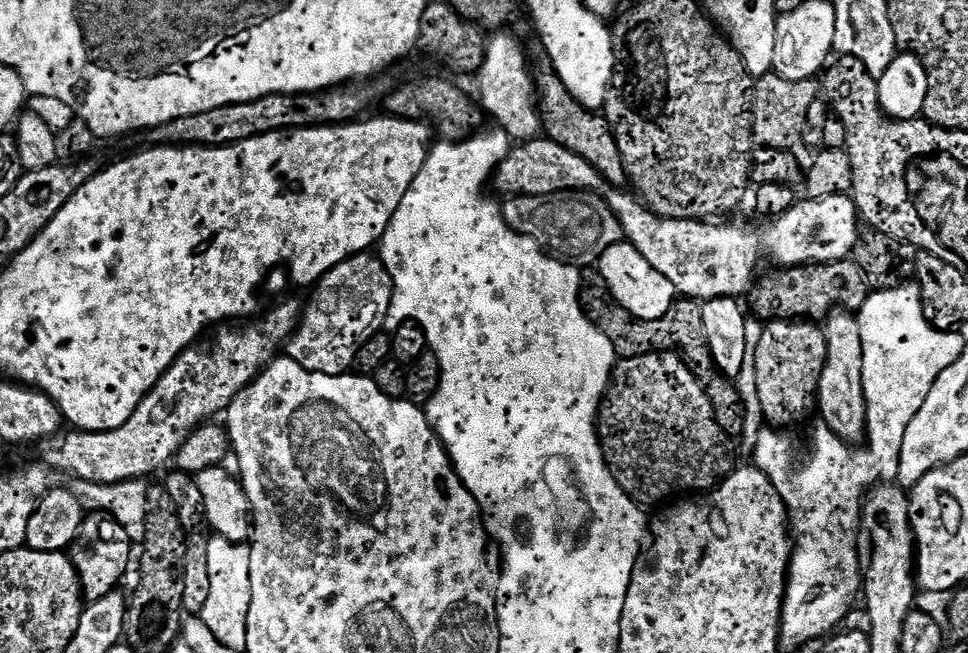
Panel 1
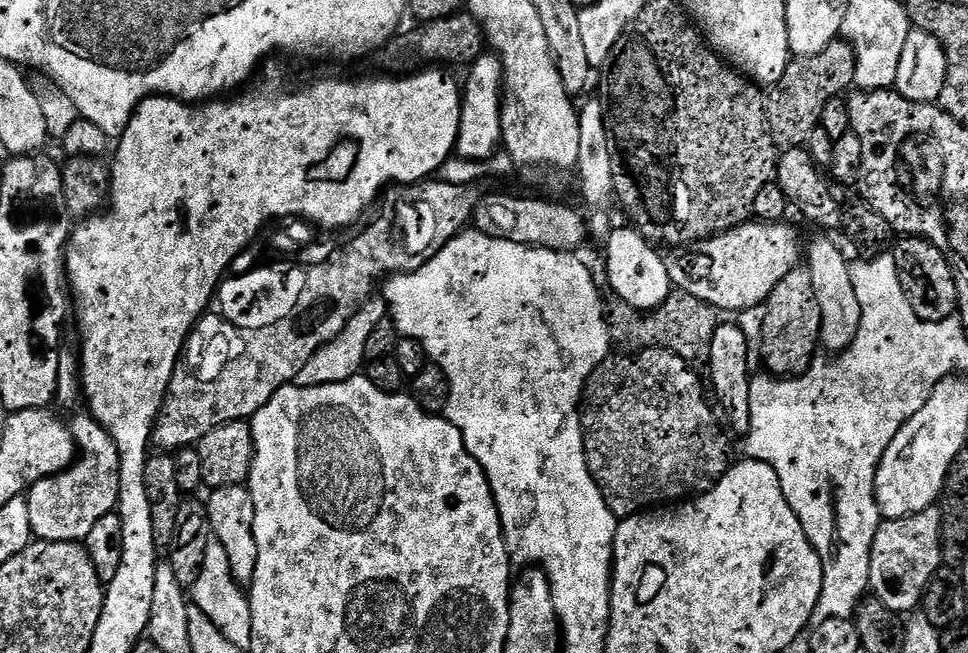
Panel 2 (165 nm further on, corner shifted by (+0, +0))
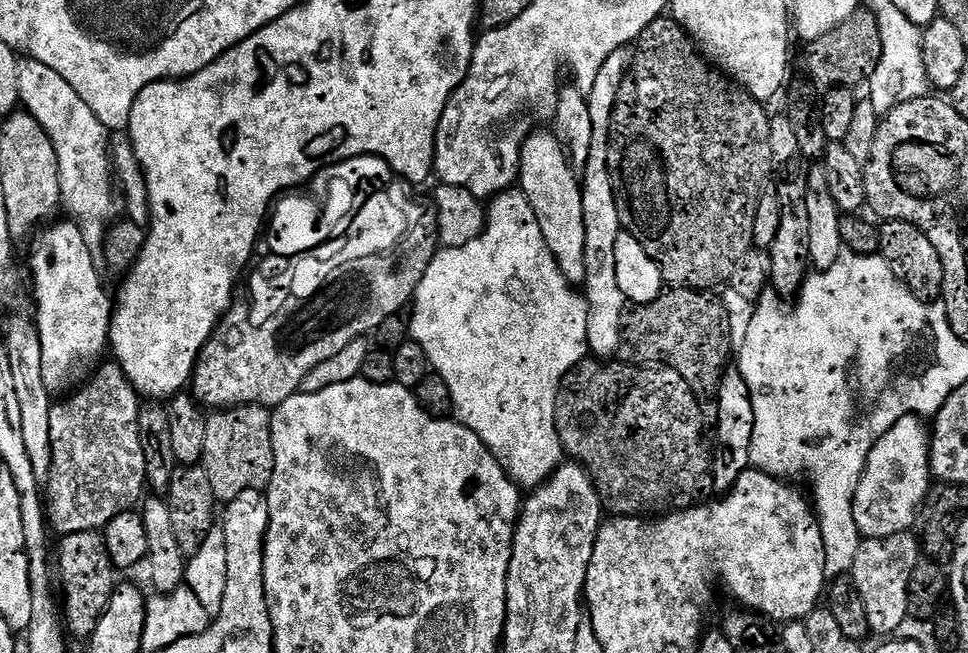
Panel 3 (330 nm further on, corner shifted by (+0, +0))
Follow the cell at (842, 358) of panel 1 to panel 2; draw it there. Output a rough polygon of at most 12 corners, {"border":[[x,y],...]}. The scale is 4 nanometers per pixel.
{"border":[[832,240],[806,250],[820,342],[845,352],[862,322],[852,264]]}

